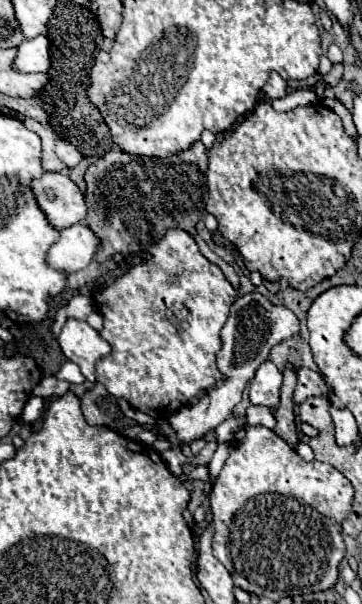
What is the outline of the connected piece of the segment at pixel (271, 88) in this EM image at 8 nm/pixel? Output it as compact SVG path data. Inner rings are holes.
M273 71L271 77L269 77L269 81L263 85L263 93L269 99L281 99L283 95L287 95L287 83L285 83L285 79L277 71Z

